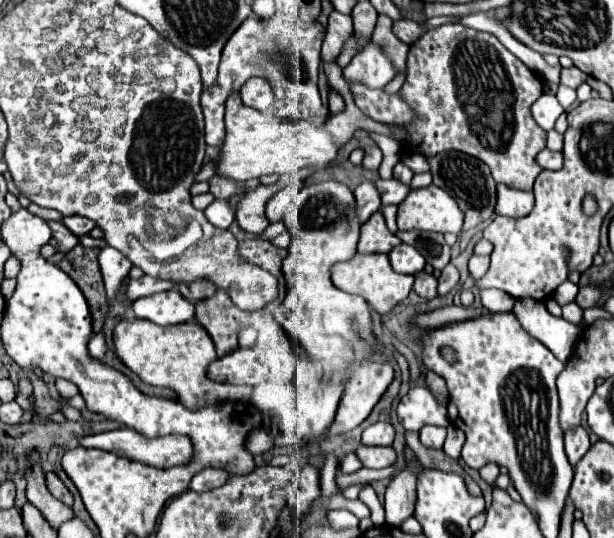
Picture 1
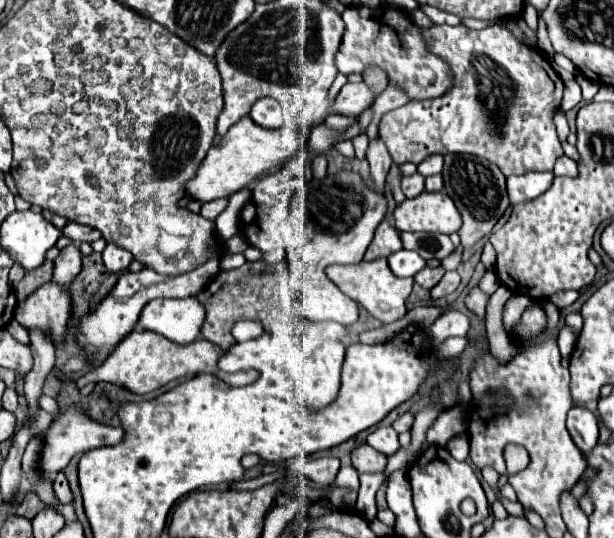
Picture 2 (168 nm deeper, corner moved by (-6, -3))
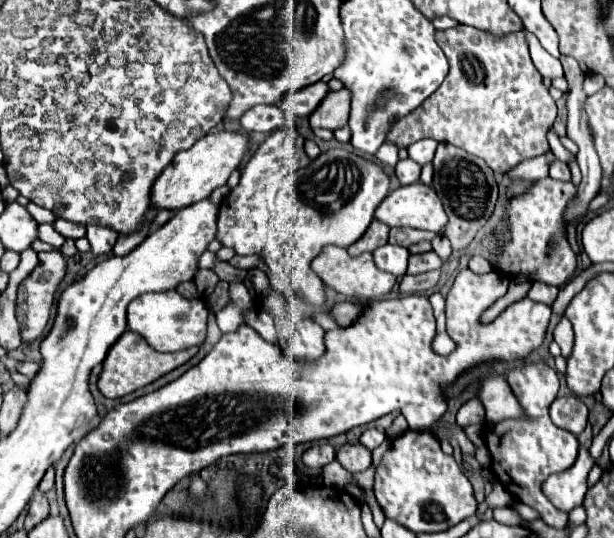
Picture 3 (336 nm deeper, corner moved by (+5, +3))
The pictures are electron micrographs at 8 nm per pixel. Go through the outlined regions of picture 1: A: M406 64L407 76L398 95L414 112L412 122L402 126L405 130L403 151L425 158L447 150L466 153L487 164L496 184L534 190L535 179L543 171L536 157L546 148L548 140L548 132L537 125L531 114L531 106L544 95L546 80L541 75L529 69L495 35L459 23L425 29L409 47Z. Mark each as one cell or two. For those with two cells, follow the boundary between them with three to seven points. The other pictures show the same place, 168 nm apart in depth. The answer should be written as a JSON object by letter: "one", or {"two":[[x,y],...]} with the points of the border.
{"A":"one"}

